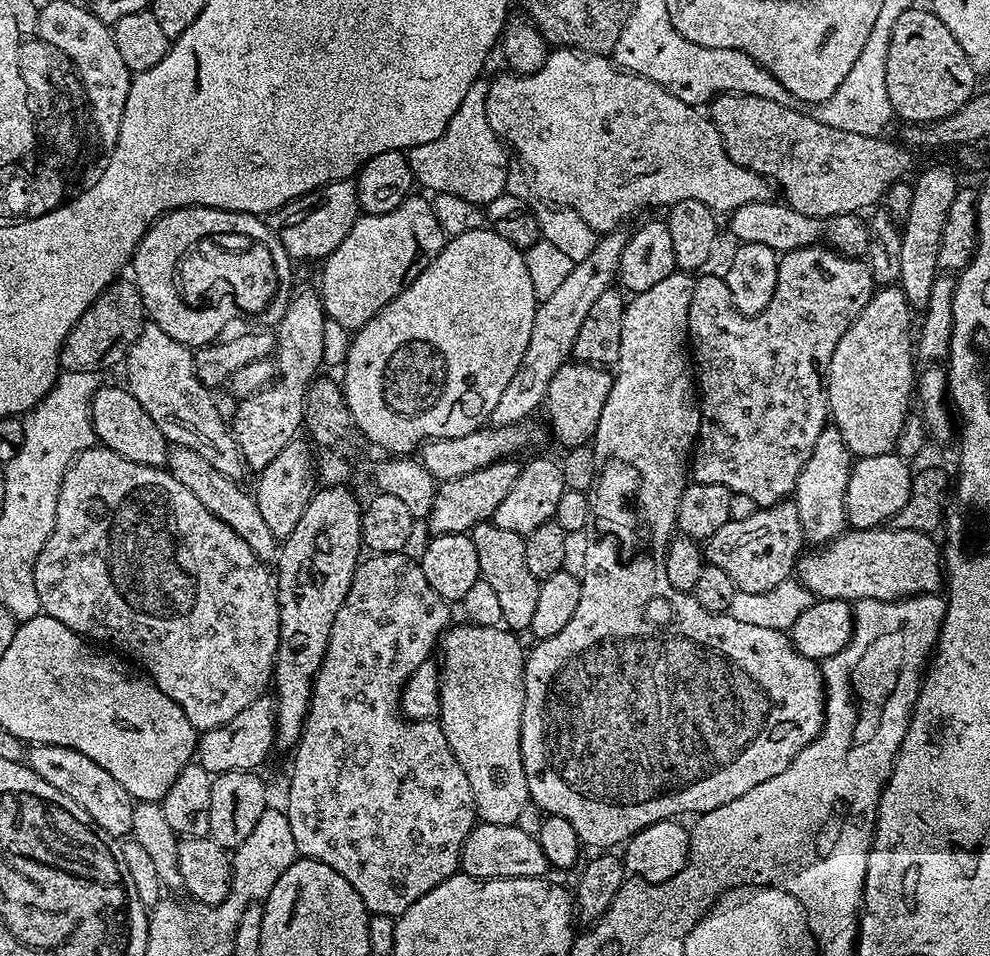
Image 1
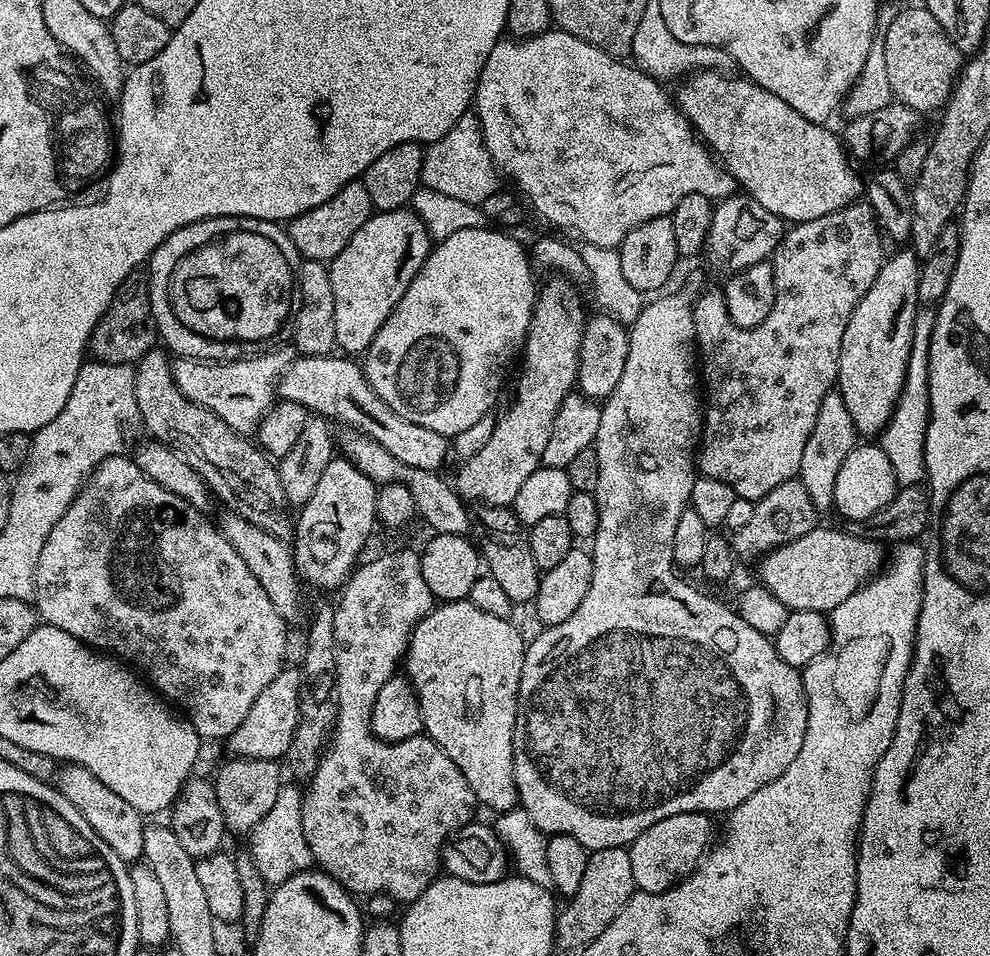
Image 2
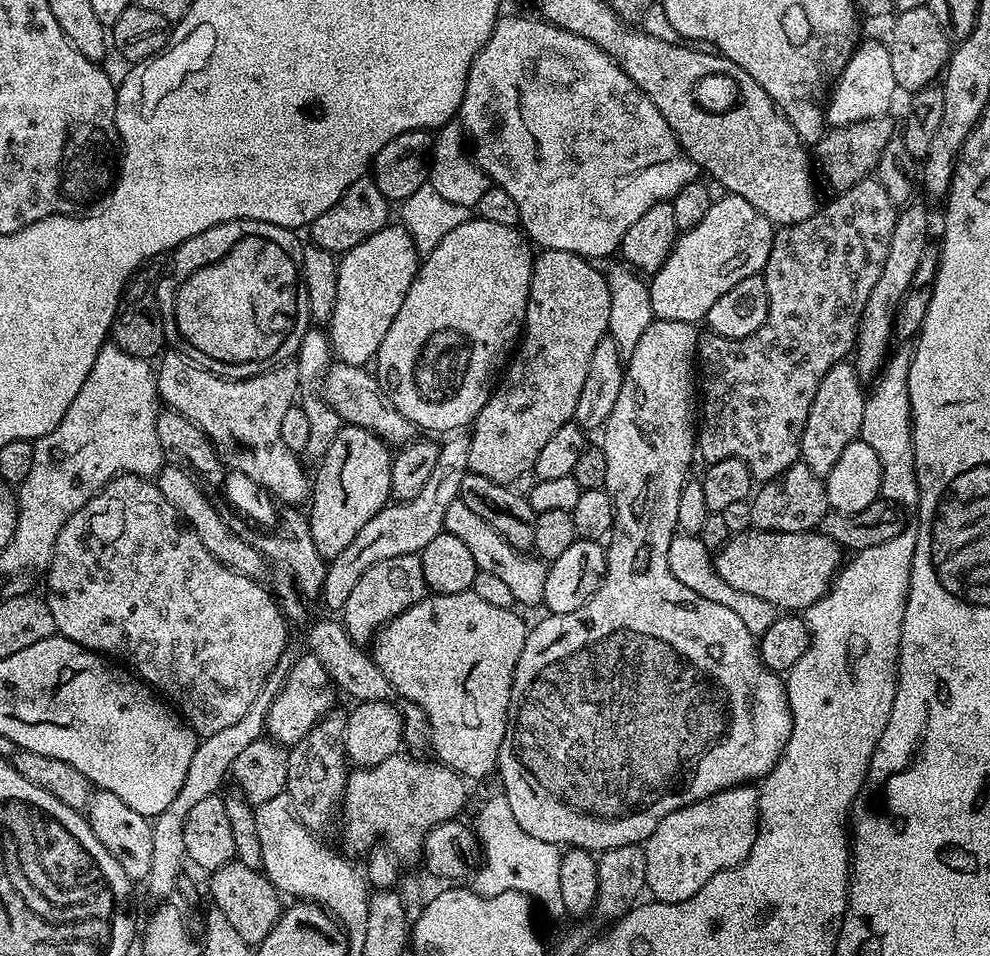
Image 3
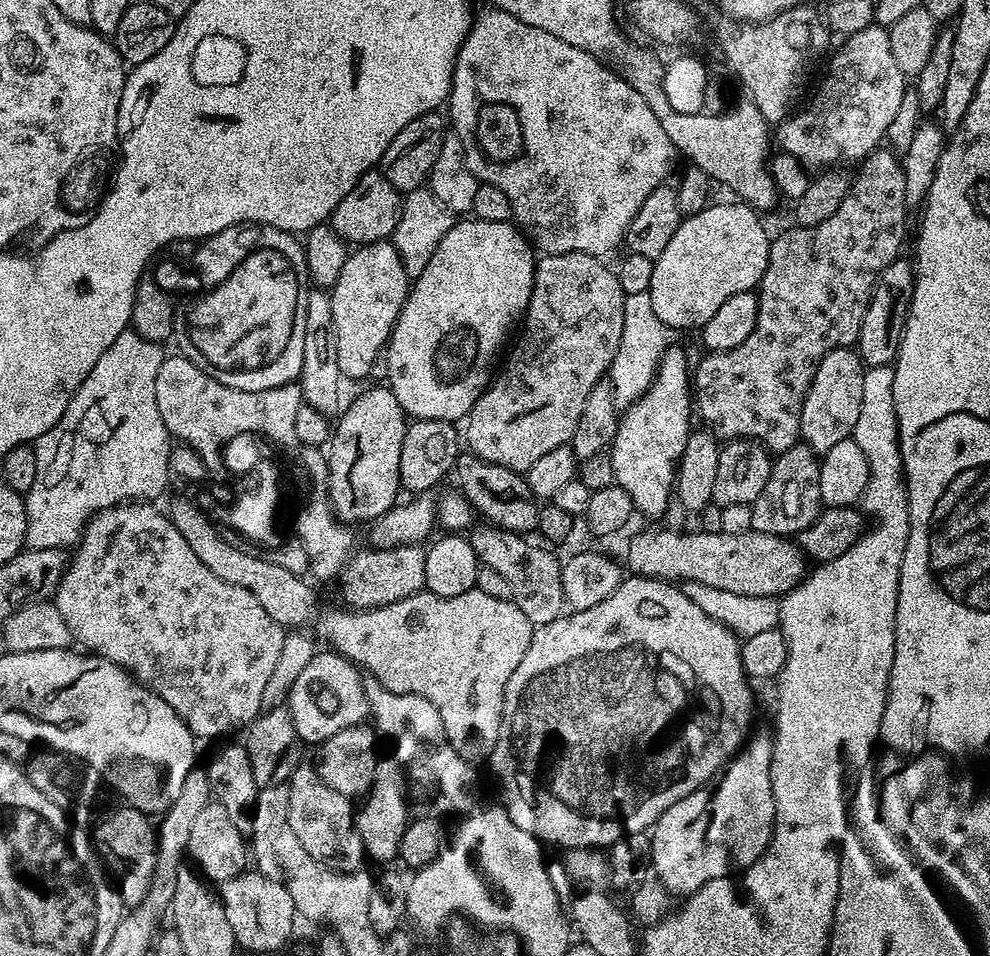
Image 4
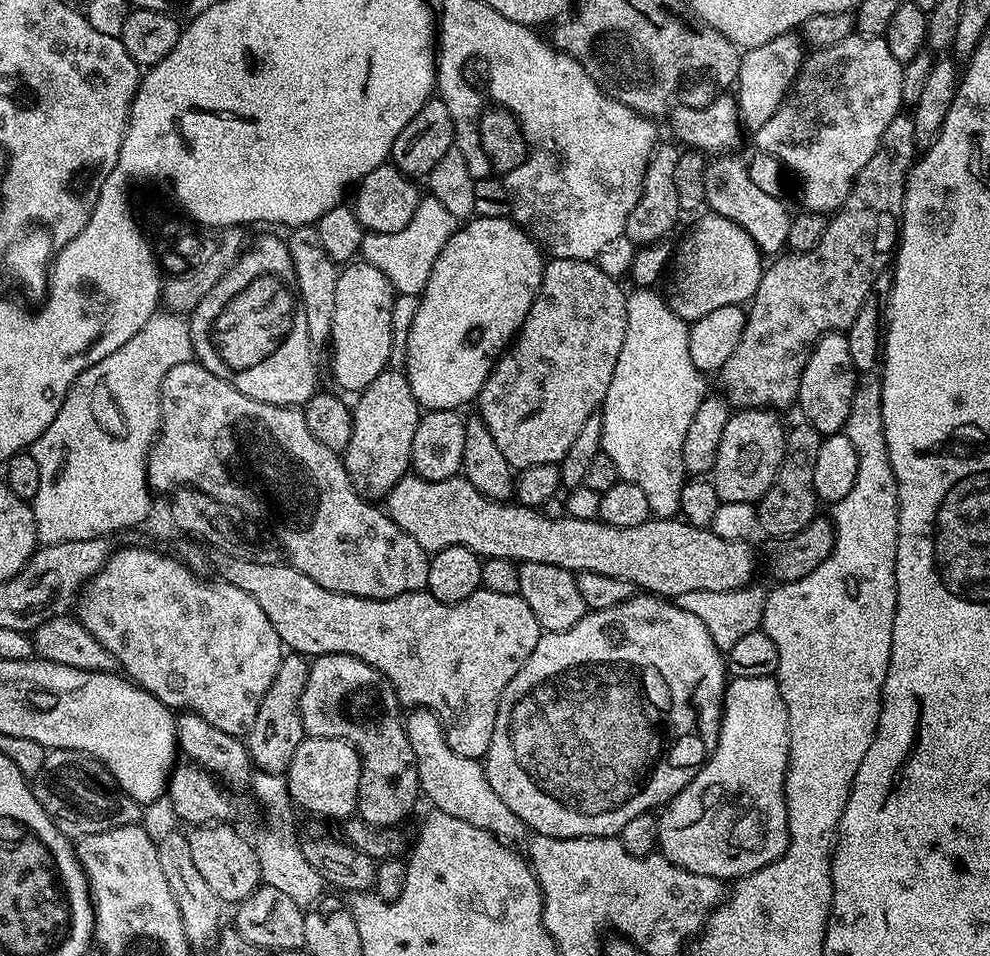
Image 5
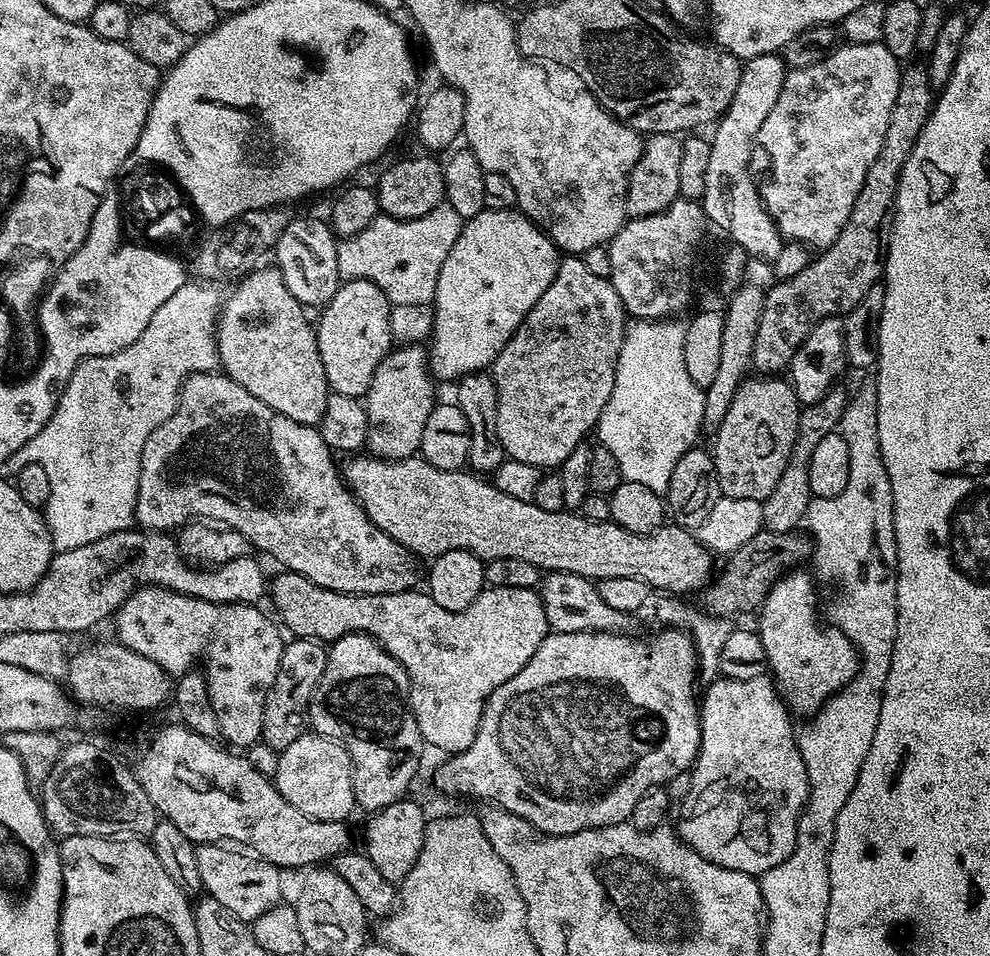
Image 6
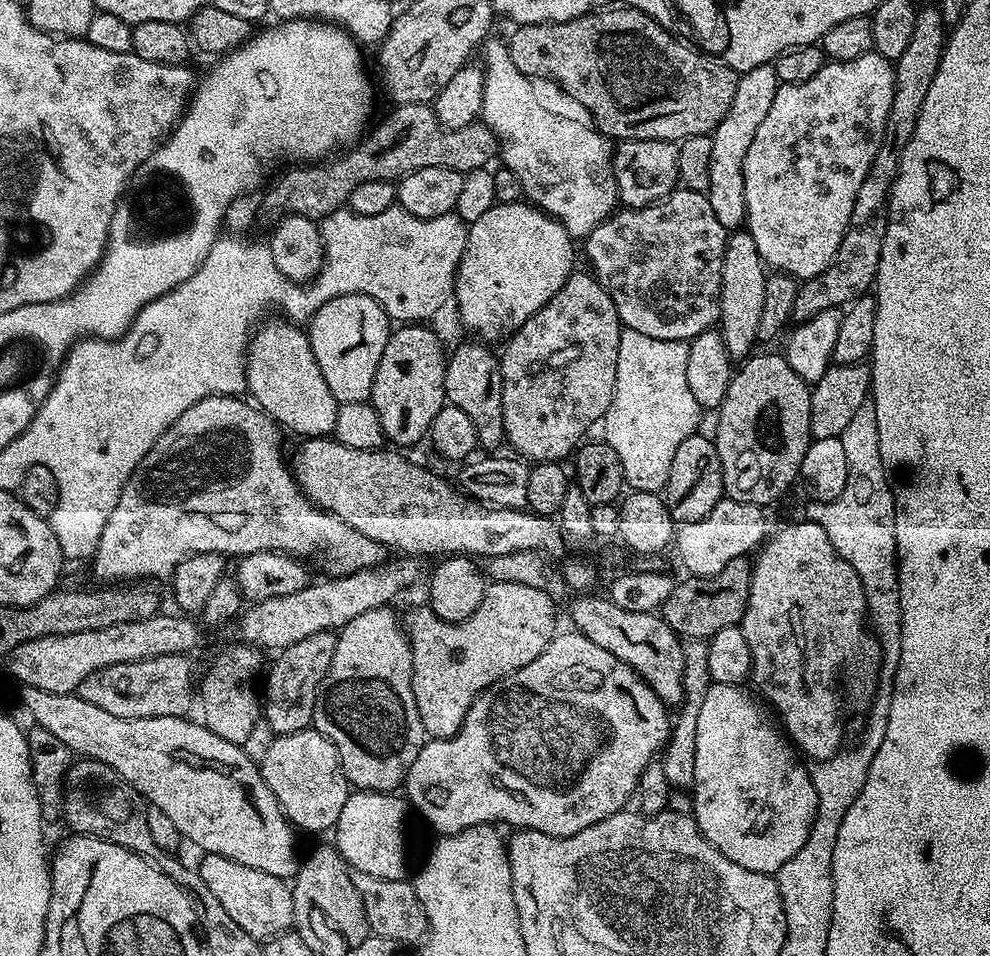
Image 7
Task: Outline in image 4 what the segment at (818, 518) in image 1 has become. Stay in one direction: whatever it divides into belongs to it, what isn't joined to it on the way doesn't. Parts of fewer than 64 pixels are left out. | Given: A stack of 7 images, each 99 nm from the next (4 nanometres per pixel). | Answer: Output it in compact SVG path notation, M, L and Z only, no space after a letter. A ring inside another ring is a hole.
M855 347L835 348L826 354L826 358L822 358L814 374L814 382L810 382L810 390L802 402L800 419L800 440L811 446L817 454L831 450L837 442L851 437L854 422L858 422L858 414L862 410L865 367Z

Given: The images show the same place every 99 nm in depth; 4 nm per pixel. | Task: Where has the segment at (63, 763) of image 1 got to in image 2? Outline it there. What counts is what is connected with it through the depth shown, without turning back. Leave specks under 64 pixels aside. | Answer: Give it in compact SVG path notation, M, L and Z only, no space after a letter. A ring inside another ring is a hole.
M64 764L59 769L58 787L70 806L74 806L74 810L78 810L78 814L82 814L90 826L94 826L94 834L98 834L98 838L102 838L102 842L106 842L106 846L118 854L118 858L125 862L136 862L143 857L142 834L146 820L142 813L130 806L130 802L126 802L126 798L118 798L118 794L114 794L106 782L101 782L80 764Z

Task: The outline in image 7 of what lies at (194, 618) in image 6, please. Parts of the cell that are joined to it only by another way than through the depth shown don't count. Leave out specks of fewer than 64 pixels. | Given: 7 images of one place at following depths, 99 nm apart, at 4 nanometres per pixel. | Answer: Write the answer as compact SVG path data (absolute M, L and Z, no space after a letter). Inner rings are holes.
M236 642L233 648L228 648L216 660L216 665L204 676L204 681L198 684L198 700L208 707L208 717L203 717L202 723L218 738L226 738L226 742L234 742L243 746L250 730L262 719L262 700L258 688L251 684L256 671L260 668L261 649L243 642Z

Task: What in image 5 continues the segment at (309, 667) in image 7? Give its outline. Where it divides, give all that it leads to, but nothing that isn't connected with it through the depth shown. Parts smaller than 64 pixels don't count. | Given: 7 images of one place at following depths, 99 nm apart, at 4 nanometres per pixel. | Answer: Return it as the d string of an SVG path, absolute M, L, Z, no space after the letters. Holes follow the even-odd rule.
M286 654L280 659L278 674L274 674L274 682L270 682L270 690L262 698L258 706L258 714L254 718L254 726L250 726L246 737L248 753L253 765L261 772L287 773L290 758L294 758L294 750L306 739L300 699L308 677L309 657L299 654Z

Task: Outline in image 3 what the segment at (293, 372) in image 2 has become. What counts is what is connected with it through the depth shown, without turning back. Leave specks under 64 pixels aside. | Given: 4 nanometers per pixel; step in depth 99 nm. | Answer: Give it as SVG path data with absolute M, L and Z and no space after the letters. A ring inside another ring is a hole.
M333 363L332 367L328 369L327 374L324 375L322 395L324 401L338 413L341 421L343 421L345 425L353 424L359 428L365 428L374 433L379 440L383 440L384 443L389 446L404 446L417 435L418 429L416 425L411 424L411 422L397 410L394 406L394 402L389 398L388 393L381 388L380 381L376 379L375 375L373 375L367 367L358 364Z

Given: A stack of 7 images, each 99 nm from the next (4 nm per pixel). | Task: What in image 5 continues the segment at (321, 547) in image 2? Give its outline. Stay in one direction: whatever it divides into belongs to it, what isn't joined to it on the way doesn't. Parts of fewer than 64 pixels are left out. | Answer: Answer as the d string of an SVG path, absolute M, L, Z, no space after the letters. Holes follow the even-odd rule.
M385 370L359 393L357 404L352 408L352 433L350 442L342 453L344 469L348 471L352 485L357 492L365 498L387 497L388 491L392 489L404 476L409 475L412 463L412 443L414 442L414 430L418 430L418 422L422 415L419 402L414 398L410 390L410 382L403 371L392 372Z

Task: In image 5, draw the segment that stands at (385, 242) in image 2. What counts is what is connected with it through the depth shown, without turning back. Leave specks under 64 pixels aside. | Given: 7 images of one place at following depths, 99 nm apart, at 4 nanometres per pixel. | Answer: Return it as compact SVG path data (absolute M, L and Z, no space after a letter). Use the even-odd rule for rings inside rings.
M352 262L341 267L339 273L330 341L332 376L338 387L359 394L389 367L388 359L392 356L392 307L397 297L386 274L373 264Z

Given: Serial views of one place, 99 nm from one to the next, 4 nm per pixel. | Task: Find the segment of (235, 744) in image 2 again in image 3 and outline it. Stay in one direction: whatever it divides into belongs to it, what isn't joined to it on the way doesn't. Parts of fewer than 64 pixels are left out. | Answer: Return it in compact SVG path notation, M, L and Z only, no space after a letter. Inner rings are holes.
M305 654L297 664L293 663L288 671L282 690L274 698L268 711L266 732L278 744L291 746L302 742L310 730L322 719L327 712L333 711L332 704L338 697L337 689L332 683L332 675L322 666L318 657Z

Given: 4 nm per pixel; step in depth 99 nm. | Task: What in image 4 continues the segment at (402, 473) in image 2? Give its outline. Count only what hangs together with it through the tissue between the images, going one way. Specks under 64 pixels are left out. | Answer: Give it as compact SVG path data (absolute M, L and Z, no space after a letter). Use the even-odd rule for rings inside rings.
M482 524L482 527L469 533L468 539L475 550L483 567L488 567L502 574L510 585L513 602L530 618L533 626L549 624L559 616L565 615L566 605L562 594L561 557L531 544L531 539L525 538L519 532L506 532L501 528Z

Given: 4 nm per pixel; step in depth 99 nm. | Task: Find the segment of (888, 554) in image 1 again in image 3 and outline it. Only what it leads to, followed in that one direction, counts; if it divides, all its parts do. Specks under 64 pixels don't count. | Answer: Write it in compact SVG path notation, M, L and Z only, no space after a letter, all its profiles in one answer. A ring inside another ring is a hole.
M749 530L729 535L727 542L715 553L715 567L727 585L734 586L743 593L754 594L757 598L762 598L772 603L777 610L783 610L788 614L800 614L814 602L818 602L824 597L828 590L828 585L836 579L836 573L842 567L842 549L839 544L835 544L830 538L826 538L819 530L811 532L761 532L759 530Z

